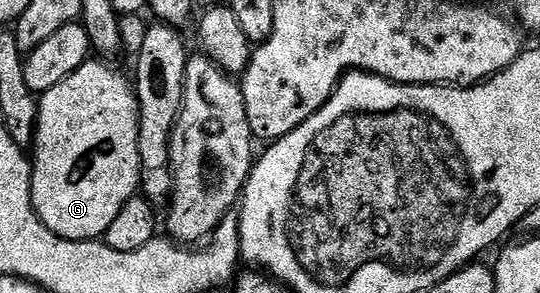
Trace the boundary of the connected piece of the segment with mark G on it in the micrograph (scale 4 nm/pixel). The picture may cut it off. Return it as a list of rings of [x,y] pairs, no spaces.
[[[90,60],[63,84],[40,95],[31,161],[33,210],[41,223],[72,242],[104,239],[115,216],[123,212],[141,184],[134,83],[107,63]]]

